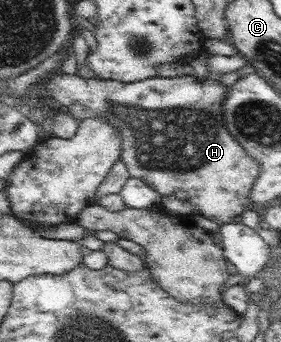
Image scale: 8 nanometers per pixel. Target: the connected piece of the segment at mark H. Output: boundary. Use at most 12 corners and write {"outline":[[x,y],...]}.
{"outline":[[55,73],[42,95],[122,137],[128,174],[219,228],[261,170],[218,78]]}

